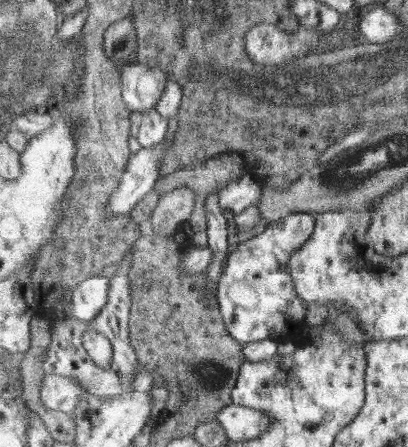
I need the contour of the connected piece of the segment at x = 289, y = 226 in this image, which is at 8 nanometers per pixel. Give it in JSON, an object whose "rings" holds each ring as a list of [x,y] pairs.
{"rings":[[[294,213],[286,218],[269,223],[268,226],[248,240],[242,241],[237,249],[228,256],[223,276],[218,283],[218,301],[228,332],[244,345],[260,340],[274,342],[293,342],[293,338],[304,332],[306,316],[308,316],[308,301],[302,299],[294,287],[291,276],[290,260],[294,252],[298,252],[304,244],[311,240],[316,230],[316,217],[312,213]]]}

